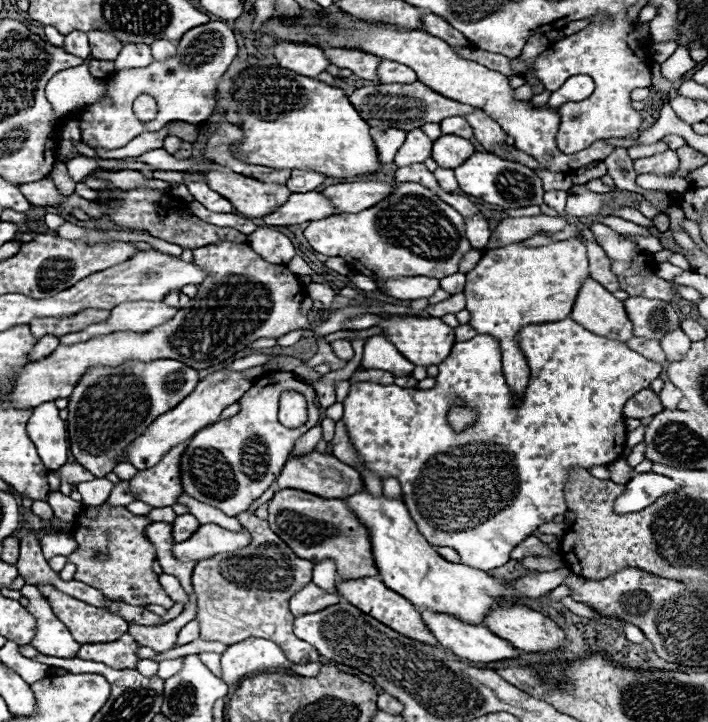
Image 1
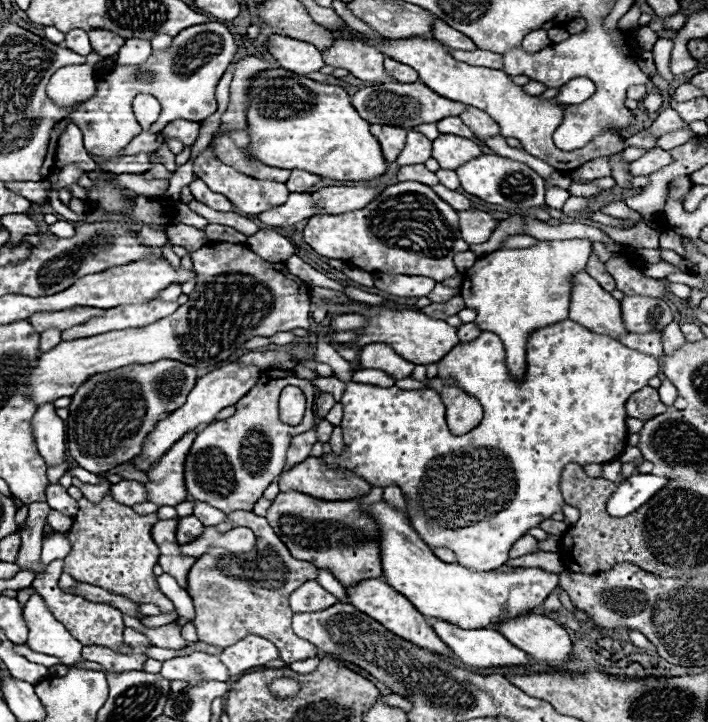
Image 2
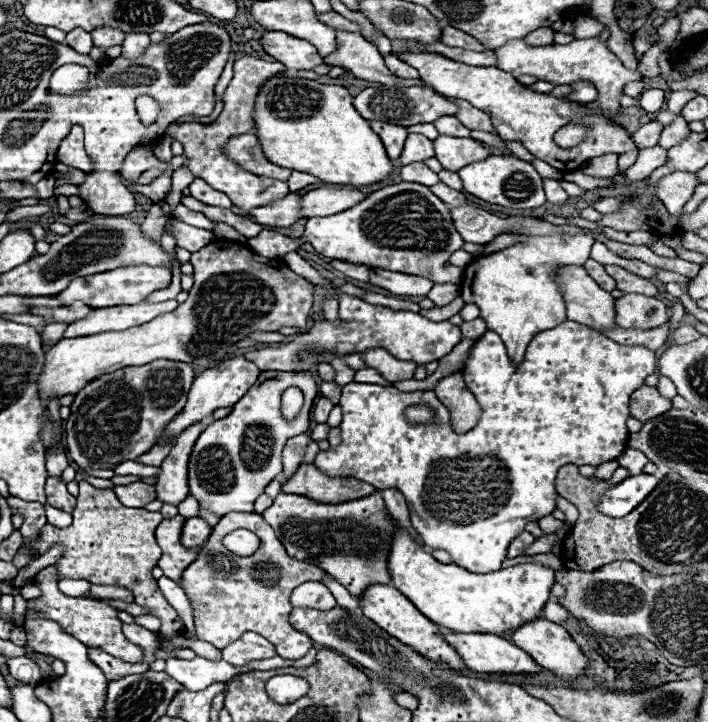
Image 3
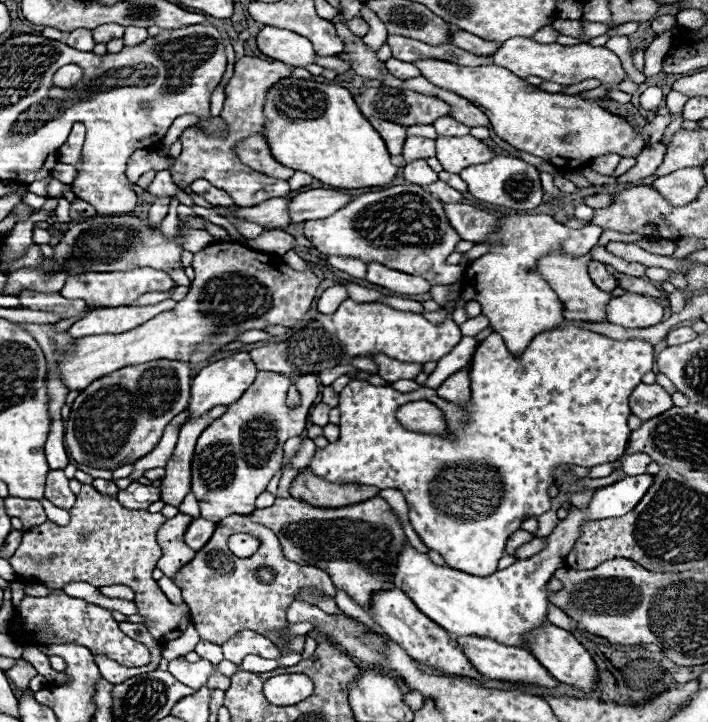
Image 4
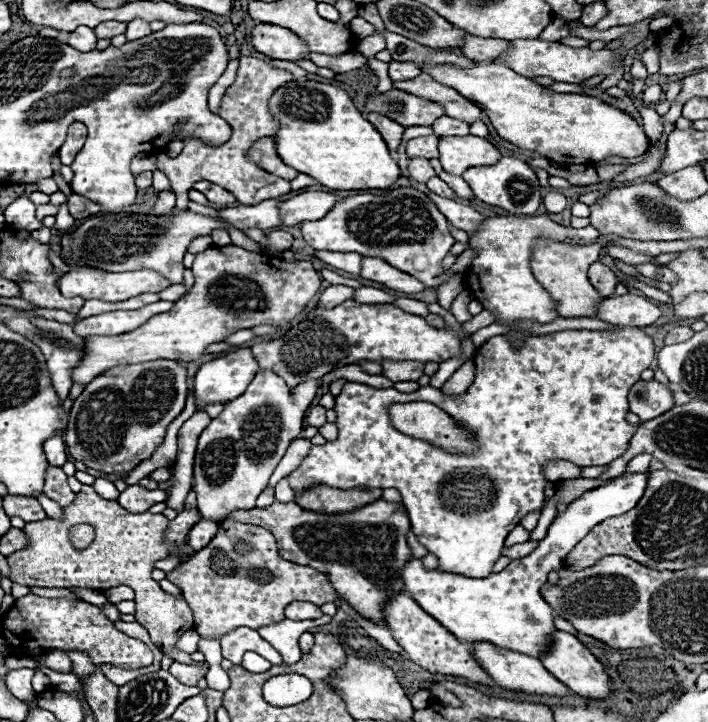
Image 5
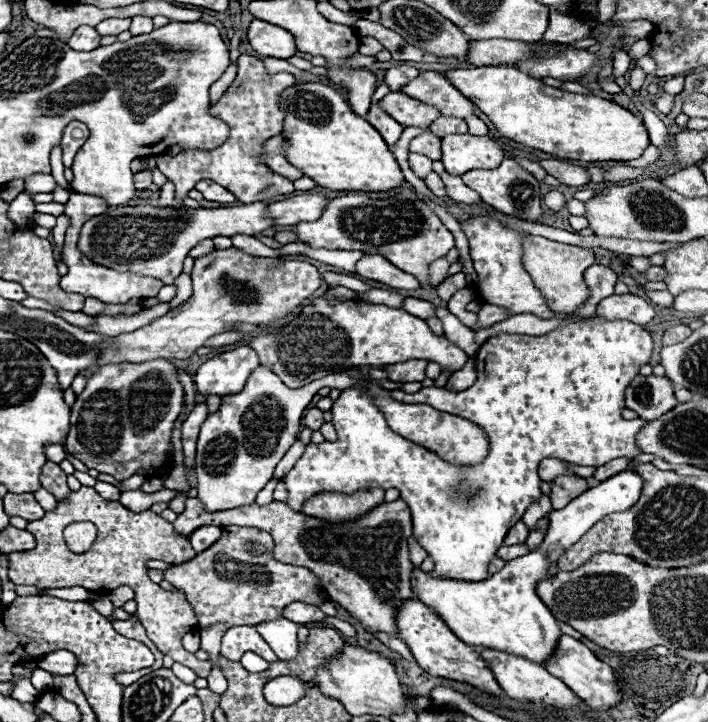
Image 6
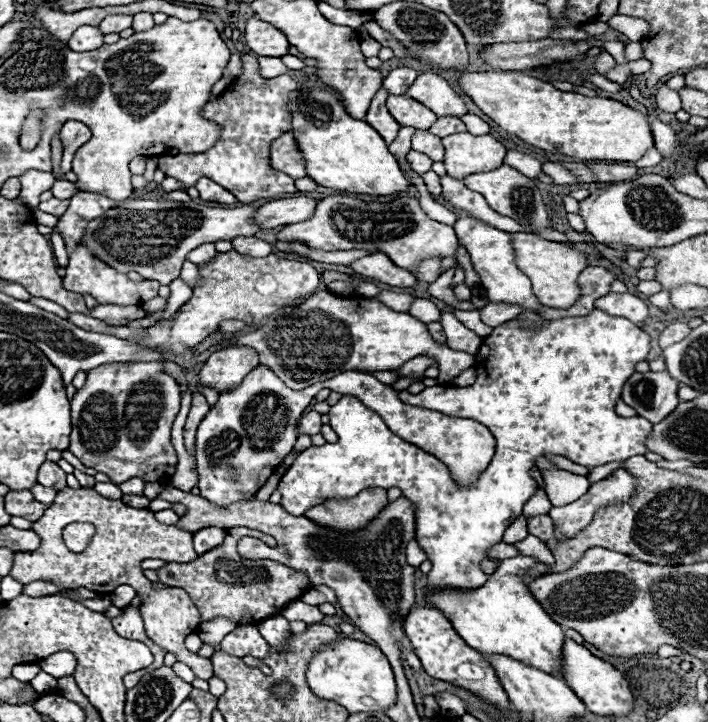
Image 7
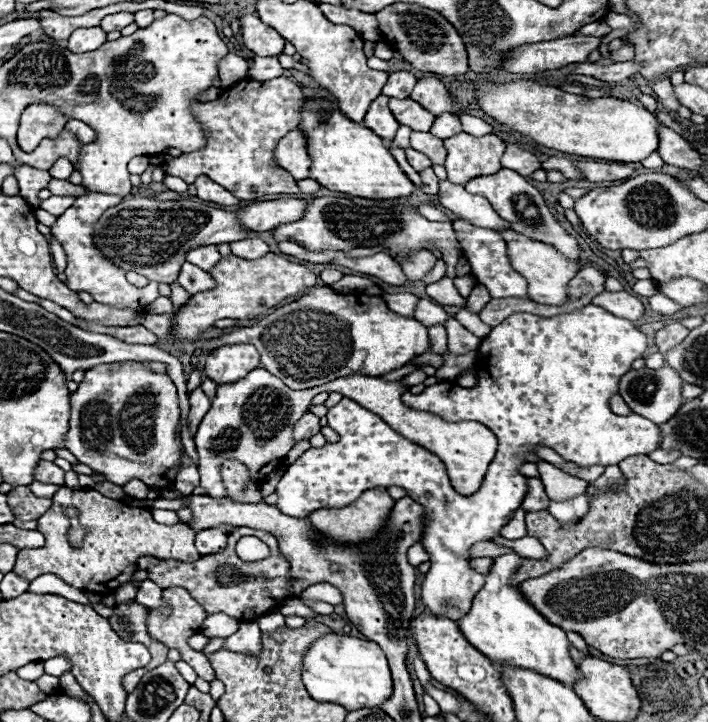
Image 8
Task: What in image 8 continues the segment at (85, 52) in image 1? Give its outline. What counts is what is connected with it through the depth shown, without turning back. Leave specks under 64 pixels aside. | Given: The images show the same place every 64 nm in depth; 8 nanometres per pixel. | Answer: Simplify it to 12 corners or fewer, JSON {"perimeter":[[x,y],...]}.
{"perimeter":[[100,26],[78,28],[68,50],[84,54],[106,42]]}

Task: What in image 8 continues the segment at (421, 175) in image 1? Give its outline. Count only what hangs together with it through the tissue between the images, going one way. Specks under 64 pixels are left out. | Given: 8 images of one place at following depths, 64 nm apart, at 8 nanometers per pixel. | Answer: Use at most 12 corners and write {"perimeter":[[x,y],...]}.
{"perimeter":[[414,148],[406,150],[406,158],[414,170],[424,170],[432,166],[428,156],[416,152]]}

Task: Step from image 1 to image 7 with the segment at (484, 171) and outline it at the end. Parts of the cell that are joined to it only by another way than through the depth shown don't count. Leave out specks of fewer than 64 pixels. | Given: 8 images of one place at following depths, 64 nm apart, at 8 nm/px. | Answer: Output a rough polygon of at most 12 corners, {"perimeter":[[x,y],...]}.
{"perimeter":[[502,164],[466,176],[526,232],[554,228],[534,180]]}

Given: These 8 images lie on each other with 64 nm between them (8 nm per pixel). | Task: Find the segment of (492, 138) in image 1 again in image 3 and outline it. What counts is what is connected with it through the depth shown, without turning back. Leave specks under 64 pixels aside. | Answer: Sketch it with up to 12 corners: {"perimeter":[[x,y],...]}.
{"perimeter":[[468,102],[458,104],[456,118],[470,130],[494,132],[490,116]]}

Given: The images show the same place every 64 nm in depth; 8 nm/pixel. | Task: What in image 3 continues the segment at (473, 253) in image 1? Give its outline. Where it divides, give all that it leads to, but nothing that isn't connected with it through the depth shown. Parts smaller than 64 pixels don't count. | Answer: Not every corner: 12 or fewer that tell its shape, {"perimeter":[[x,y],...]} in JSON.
{"perimeter":[[463,250],[450,256],[449,263],[466,268],[474,257]]}

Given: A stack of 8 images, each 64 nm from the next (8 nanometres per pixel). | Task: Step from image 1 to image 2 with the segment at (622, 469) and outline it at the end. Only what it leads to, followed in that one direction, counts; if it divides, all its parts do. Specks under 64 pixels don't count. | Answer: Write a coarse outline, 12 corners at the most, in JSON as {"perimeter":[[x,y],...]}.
{"perimeter":[[618,460],[606,462],[602,466],[602,476],[620,484],[620,476]]}

